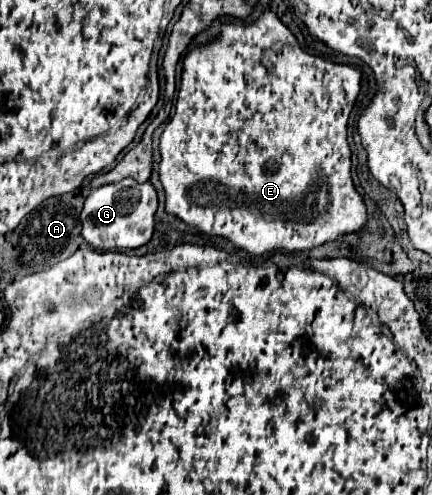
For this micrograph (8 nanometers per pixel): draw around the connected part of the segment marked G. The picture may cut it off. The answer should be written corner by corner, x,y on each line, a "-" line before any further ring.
123,179
119,183
103,185
93,189
85,201
81,223
83,237
95,249
135,249
145,245
155,227
155,211
157,211
157,191
147,183
137,183
135,179

